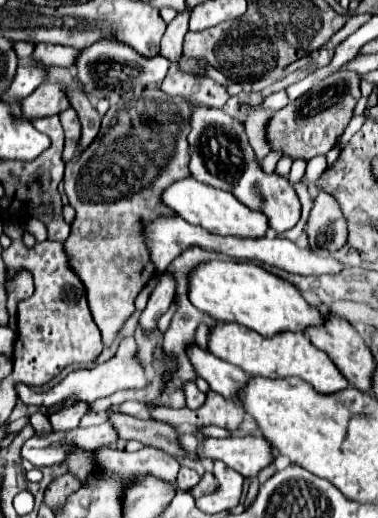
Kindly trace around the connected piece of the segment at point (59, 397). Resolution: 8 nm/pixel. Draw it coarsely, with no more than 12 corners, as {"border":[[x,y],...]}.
{"border":[[133,337],[91,371],[73,371],[49,390],[21,385],[25,405],[71,397],[91,403],[147,385]]}

